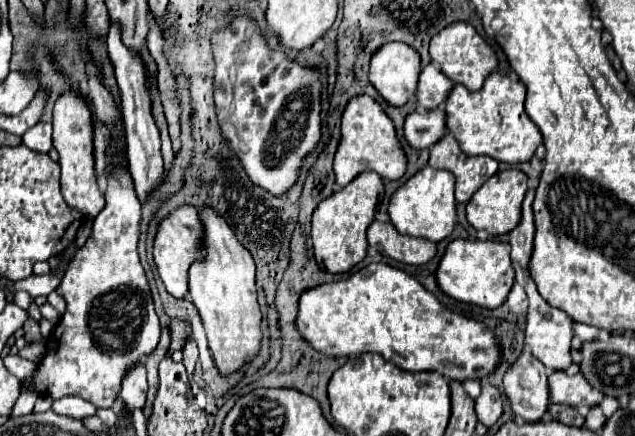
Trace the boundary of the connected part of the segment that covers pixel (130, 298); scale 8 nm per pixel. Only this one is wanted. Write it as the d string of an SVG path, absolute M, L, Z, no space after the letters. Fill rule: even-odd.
M115 136L109 144L113 172L107 176L105 186L107 204L95 216L91 236L77 250L57 286L57 292L67 302L67 310L47 338L47 354L33 374L33 384L39 394L51 398L79 396L97 408L113 406L123 372L135 360L145 360L157 346L161 334L149 284L137 254L141 204L135 194L125 146Z

